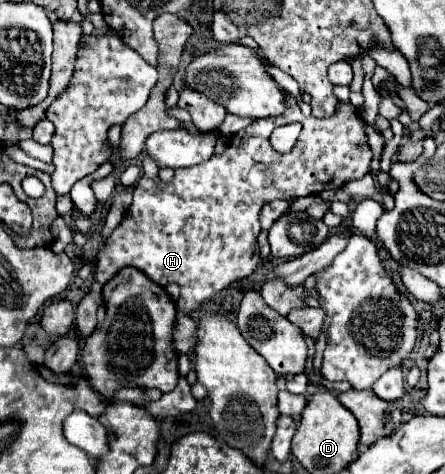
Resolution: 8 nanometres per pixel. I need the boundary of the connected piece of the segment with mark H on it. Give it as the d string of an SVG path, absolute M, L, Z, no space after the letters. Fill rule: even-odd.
M289 95L289 111L287 111L285 115L267 117L267 119L255 119L247 129L243 129L243 131L239 131L237 135L231 137L229 147L227 147L227 151L225 151L223 155L213 155L209 161L205 161L205 163L201 163L201 165L177 169L171 183L159 183L159 185L155 185L151 179L141 177L141 179L137 181L137 185L135 185L135 191L133 191L133 203L131 203L131 207L127 209L127 213L125 213L123 221L121 221L121 225L111 233L111 237L107 239L107 245L97 253L95 279L105 285L105 283L107 283L109 279L113 279L123 267L137 267L137 269L143 271L149 279L153 279L157 285L167 285L167 283L177 283L177 285L181 285L176 306L181 313L191 315L191 313L199 311L201 305L207 303L211 297L215 297L219 291L223 291L225 287L229 287L233 281L239 281L239 279L243 279L243 277L249 277L249 275L255 271L255 267L257 267L257 263L259 263L259 259L257 259L257 255L255 255L257 235L261 233L261 221L259 221L259 217L261 217L261 209L263 209L265 203L275 201L275 199L297 199L297 197L301 197L301 195L317 195L317 193L321 193L321 191L325 191L325 189L339 189L339 187L343 187L347 181L351 181L351 179L363 179L363 177L367 175L367 171L371 169L369 155L373 155L373 153L371 153L371 149L369 149L369 145L367 145L367 135L365 135L365 129L363 129L363 123L361 123L361 111L357 111L351 103L341 103L341 111L337 111L335 117L315 118L313 116L304 116L303 113L301 113L301 109L299 109L299 105L297 105L297 101ZM295 121L299 121L299 123L303 125L301 135L299 135L295 147L293 147L287 155L275 153L275 151L271 149L271 145L269 145L269 135L271 135L271 131L273 131L277 125L295 123Z

